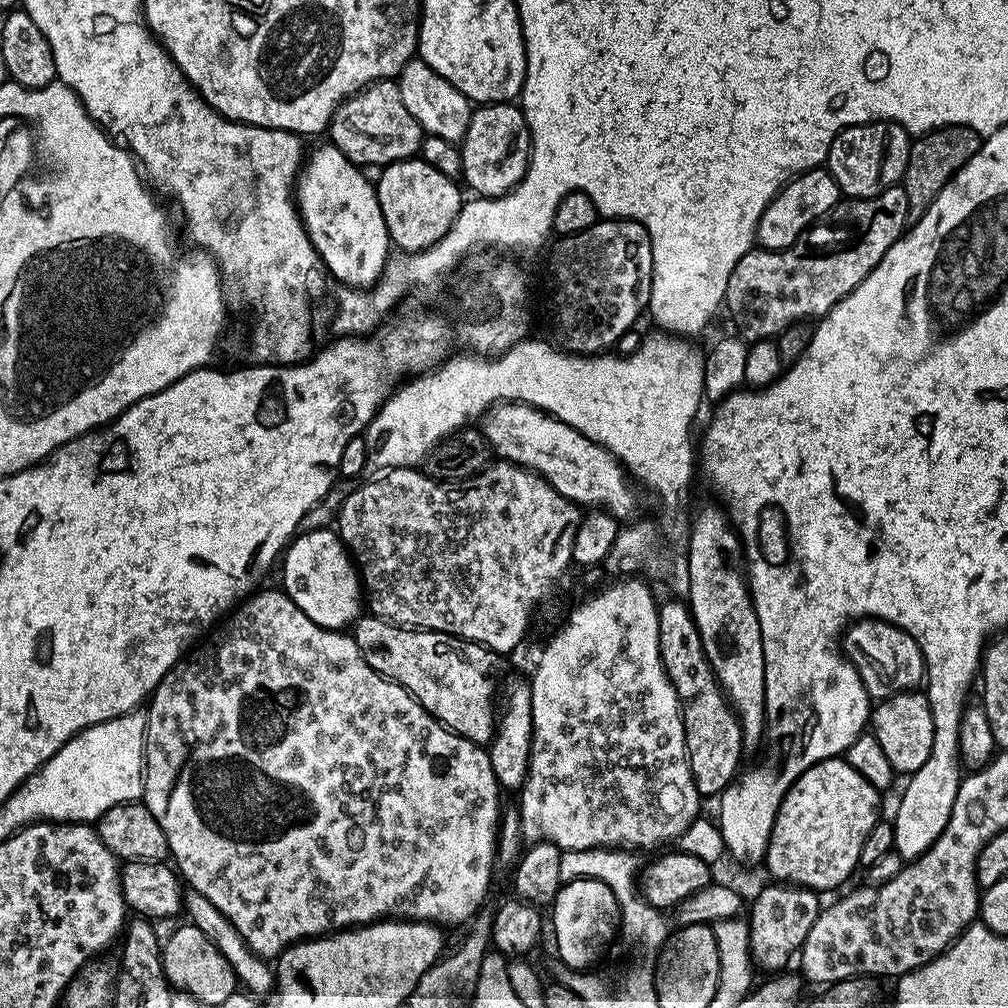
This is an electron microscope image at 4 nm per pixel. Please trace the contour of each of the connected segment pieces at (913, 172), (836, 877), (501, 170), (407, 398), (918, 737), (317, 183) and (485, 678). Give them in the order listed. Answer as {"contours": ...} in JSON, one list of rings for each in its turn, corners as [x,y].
{"contours":[[[[947,124],[945,128],[936,128],[933,132],[917,135],[912,140],[910,158],[906,162],[902,181],[902,187],[908,199],[909,225],[914,225],[920,221],[922,214],[926,214],[926,210],[934,202],[934,198],[938,198],[938,194],[946,186],[946,182],[950,182],[954,178],[954,174],[958,174],[958,170],[962,170],[962,166],[966,166],[966,162],[970,162],[970,158],[974,158],[974,154],[980,151],[981,143],[982,137],[979,132],[961,124]]],[[[833,758],[831,760],[823,760],[807,768],[782,798],[782,802],[778,806],[778,814],[774,818],[774,826],[768,839],[768,849],[764,851],[762,861],[763,867],[768,867],[768,872],[772,875],[771,879],[776,882],[783,882],[789,886],[810,888],[820,894],[824,894],[827,888],[836,888],[839,884],[846,883],[851,878],[852,871],[857,871],[860,855],[862,854],[862,842],[866,842],[866,834],[870,834],[870,830],[876,825],[877,819],[881,815],[880,796],[881,793],[874,786],[870,786],[870,782],[866,782],[866,778],[862,778],[862,774],[858,774],[858,770],[854,770],[854,766],[850,766],[847,759]]],[[[512,102],[477,107],[458,147],[462,154],[460,176],[463,183],[468,183],[476,191],[473,193],[480,198],[505,196],[528,173],[532,133],[528,131],[523,107]]],[[[652,336],[628,356],[612,356],[610,352],[582,356],[555,347],[552,349],[535,338],[519,340],[513,348],[495,358],[483,354],[449,355],[444,363],[432,371],[401,383],[376,411],[376,416],[363,433],[368,447],[368,465],[371,469],[379,464],[419,465],[440,441],[479,421],[492,405],[505,402],[529,404],[553,416],[555,420],[574,426],[574,430],[614,454],[635,481],[640,480],[660,496],[667,512],[674,519],[672,539],[677,544],[689,544],[692,533],[692,508],[688,506],[690,482],[692,470],[696,468],[696,452],[694,442],[690,440],[690,428],[704,390],[712,402],[718,402],[744,384],[748,347],[741,337],[732,336],[720,339],[704,360],[692,345],[670,336]]],[[[913,690],[889,696],[879,701],[870,712],[870,735],[878,738],[878,746],[890,758],[893,773],[911,774],[917,772],[930,758],[930,750],[934,746],[934,718],[932,702],[923,691]]],[[[324,142],[321,148],[316,148],[313,152],[311,149],[306,163],[301,167],[299,177],[294,185],[294,199],[298,205],[300,218],[304,221],[304,228],[308,231],[310,242],[316,247],[316,253],[320,256],[321,262],[324,263],[325,269],[330,273],[331,279],[333,276],[334,279],[341,280],[341,285],[349,288],[368,290],[380,279],[380,275],[384,273],[384,267],[390,255],[390,241],[388,231],[386,230],[386,218],[382,218],[382,206],[378,206],[375,183],[371,179],[368,181],[360,172],[363,172],[361,165],[354,163],[350,158],[346,158],[346,154],[342,154],[342,150],[338,150],[330,142]]],[[[371,614],[361,615],[355,621],[355,628],[358,650],[362,650],[362,658],[379,676],[401,684],[449,732],[457,732],[481,746],[491,745],[498,723],[498,708],[492,705],[497,653],[475,640],[405,628]]]]}

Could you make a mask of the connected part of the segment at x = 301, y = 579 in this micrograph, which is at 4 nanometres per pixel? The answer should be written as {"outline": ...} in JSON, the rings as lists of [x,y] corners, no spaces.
{"outline":[[[331,527],[301,531],[282,553],[284,584],[282,591],[314,622],[323,628],[344,630],[361,615],[362,581],[343,540]]]}

